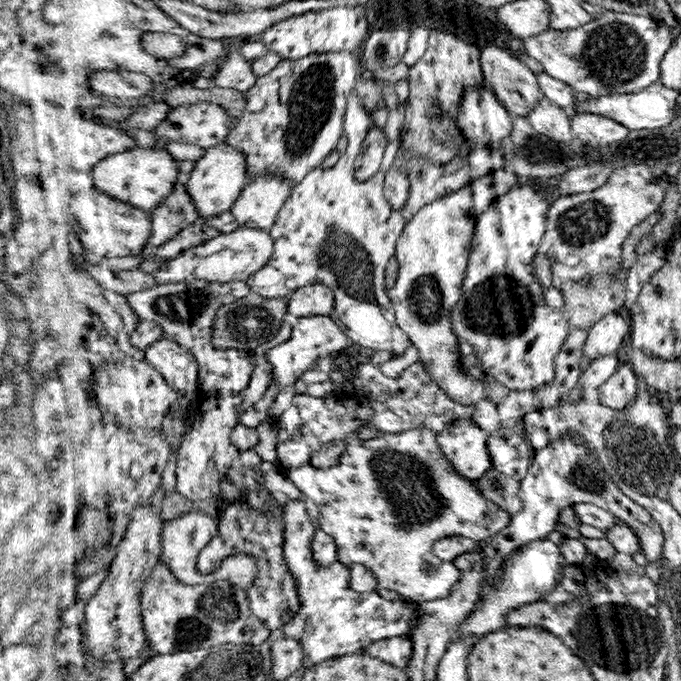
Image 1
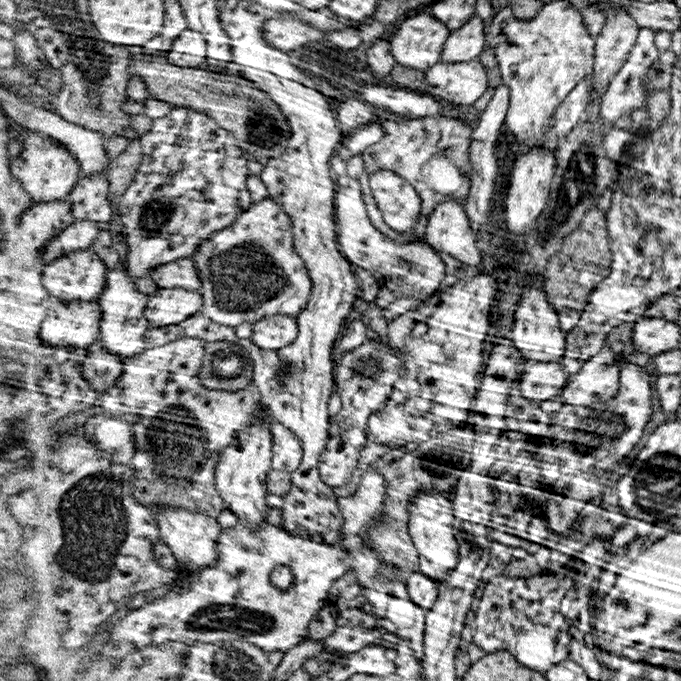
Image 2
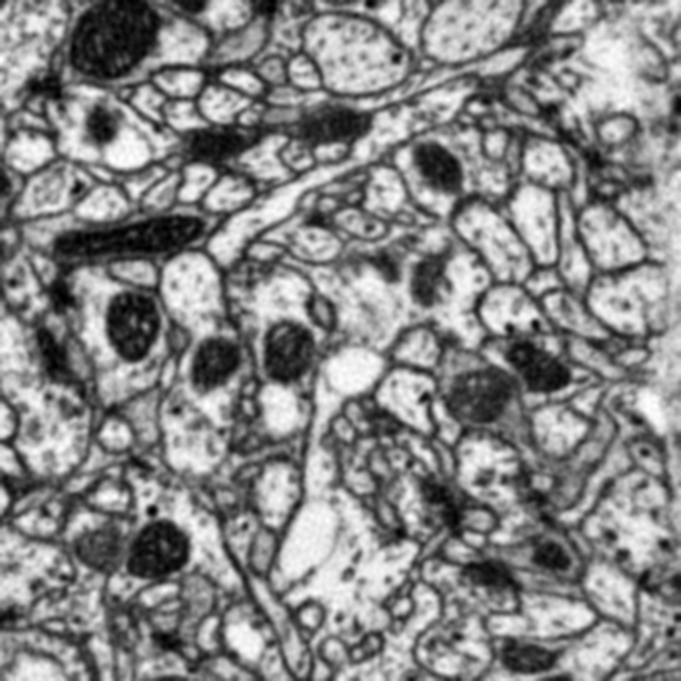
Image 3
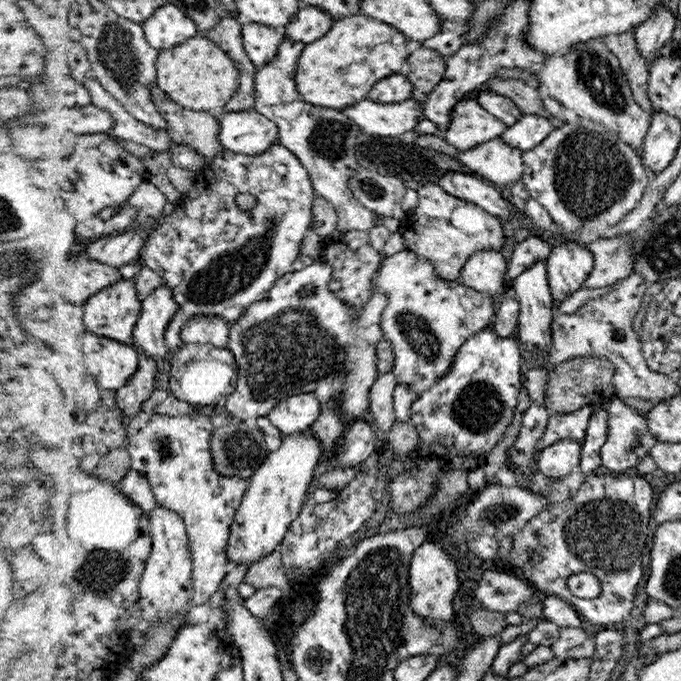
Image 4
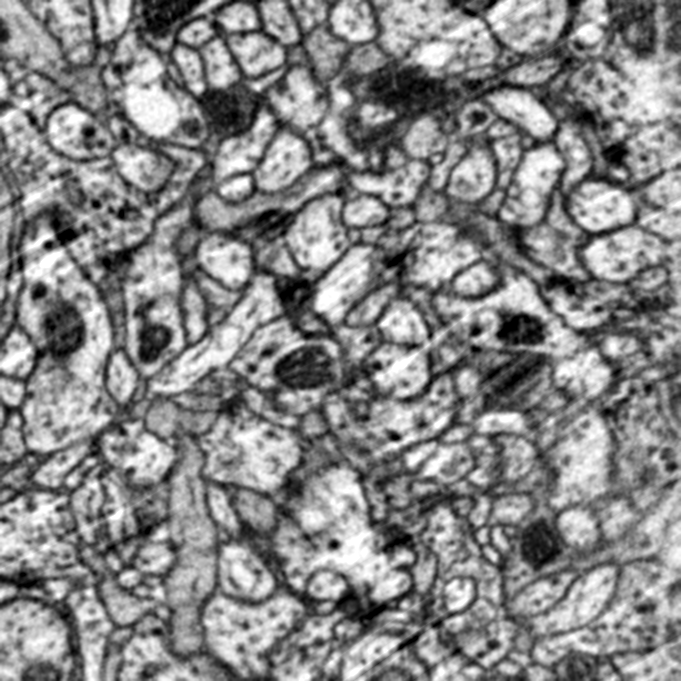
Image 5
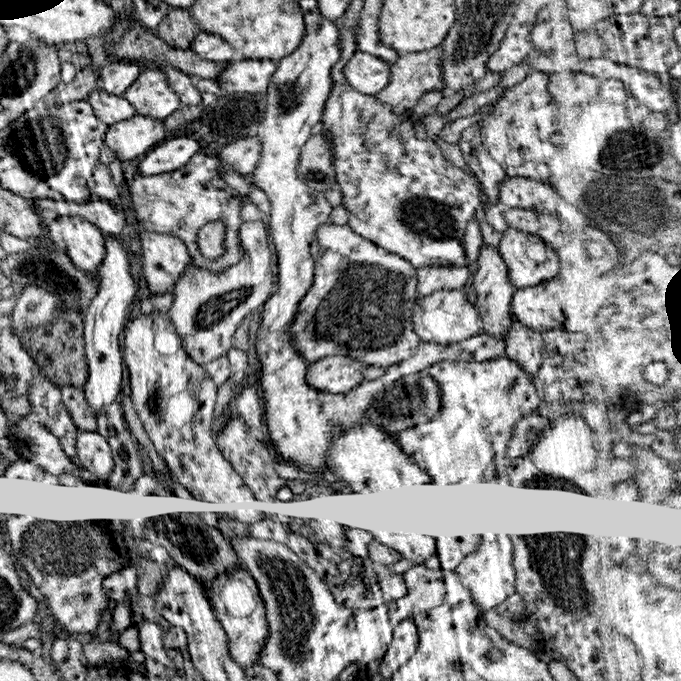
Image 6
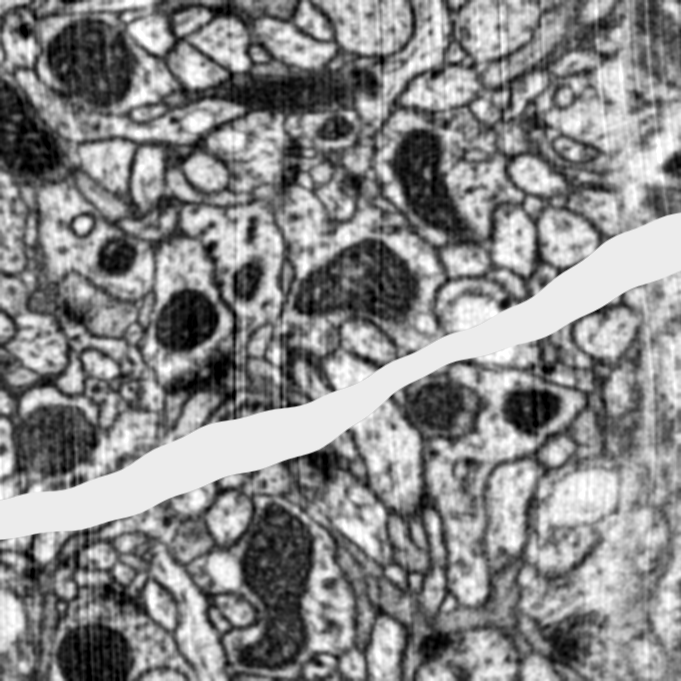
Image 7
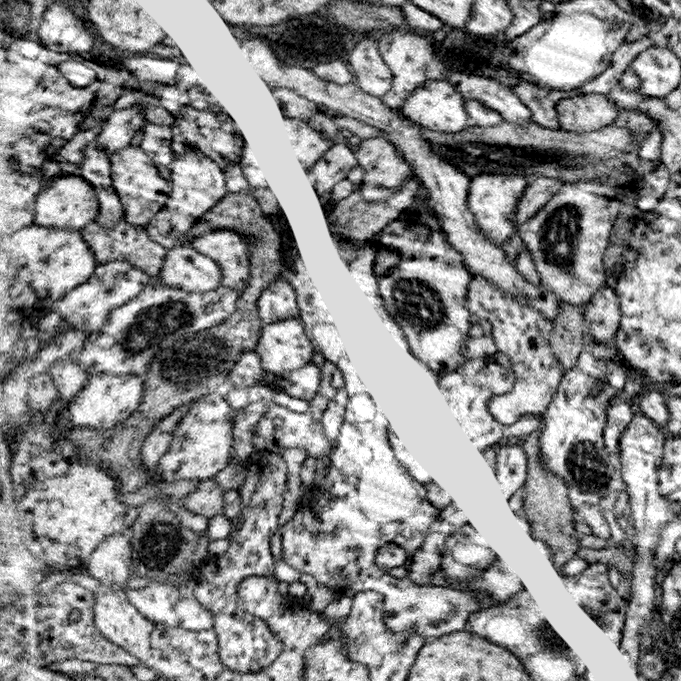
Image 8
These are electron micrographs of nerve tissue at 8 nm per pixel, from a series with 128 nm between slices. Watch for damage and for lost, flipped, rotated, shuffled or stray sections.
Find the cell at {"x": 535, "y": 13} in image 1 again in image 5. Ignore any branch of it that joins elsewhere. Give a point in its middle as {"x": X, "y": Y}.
{"x": 220, "y": 72}

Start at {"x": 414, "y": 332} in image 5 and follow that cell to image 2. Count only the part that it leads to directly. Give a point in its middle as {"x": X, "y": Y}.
{"x": 280, "y": 330}

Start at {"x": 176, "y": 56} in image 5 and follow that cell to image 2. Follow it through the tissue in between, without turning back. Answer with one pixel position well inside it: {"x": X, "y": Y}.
{"x": 468, "y": 43}

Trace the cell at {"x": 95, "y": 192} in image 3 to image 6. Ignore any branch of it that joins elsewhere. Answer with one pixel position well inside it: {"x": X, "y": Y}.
{"x": 81, "y": 243}

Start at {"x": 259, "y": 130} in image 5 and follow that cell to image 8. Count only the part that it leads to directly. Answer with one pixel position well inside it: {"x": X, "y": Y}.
{"x": 495, "y": 95}

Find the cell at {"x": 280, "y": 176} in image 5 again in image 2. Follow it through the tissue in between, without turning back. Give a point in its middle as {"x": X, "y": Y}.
{"x": 449, "y": 229}

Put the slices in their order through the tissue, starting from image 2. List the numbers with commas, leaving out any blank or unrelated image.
2, 6, 4, 7, 1, 3, 8, 5

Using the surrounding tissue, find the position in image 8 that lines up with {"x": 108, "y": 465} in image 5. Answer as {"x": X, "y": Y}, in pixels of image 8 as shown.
{"x": 622, "y": 406}

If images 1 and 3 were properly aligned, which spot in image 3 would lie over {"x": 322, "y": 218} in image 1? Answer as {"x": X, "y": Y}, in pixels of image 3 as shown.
{"x": 429, "y": 273}

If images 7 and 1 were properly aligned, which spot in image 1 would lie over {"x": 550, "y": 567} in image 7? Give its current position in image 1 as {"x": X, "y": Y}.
{"x": 137, "y": 451}

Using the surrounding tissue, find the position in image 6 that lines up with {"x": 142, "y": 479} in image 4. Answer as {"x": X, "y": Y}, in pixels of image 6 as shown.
{"x": 520, "y": 413}

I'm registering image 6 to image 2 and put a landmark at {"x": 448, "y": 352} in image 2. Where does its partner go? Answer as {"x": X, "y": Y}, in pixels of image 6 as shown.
{"x": 166, "y": 408}

